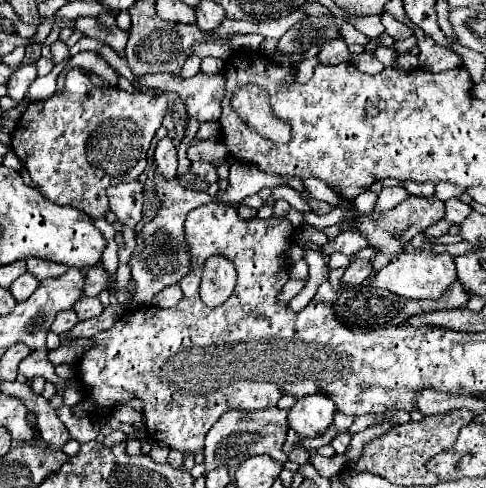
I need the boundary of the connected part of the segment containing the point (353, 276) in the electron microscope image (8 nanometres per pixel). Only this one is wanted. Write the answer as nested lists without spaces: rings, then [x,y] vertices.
[[[353,260],[347,268],[345,268],[345,274],[341,276],[341,286],[343,284],[349,284],[349,286],[359,286],[369,274],[373,274],[373,268],[369,266],[367,260]]]

